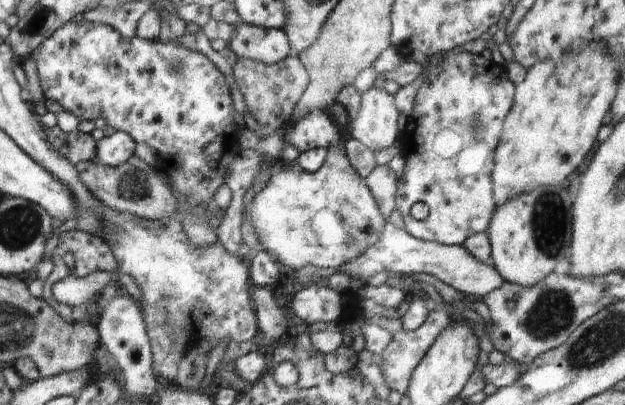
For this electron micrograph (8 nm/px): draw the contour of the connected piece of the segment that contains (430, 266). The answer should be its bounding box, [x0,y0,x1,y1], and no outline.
[352,221,504,296]

